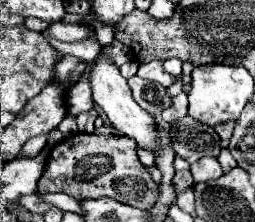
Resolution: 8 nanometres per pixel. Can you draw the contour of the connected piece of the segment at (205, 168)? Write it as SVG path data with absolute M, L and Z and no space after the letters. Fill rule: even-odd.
M201 158L191 166L191 174L195 182L209 182L223 176L223 170L215 158Z

